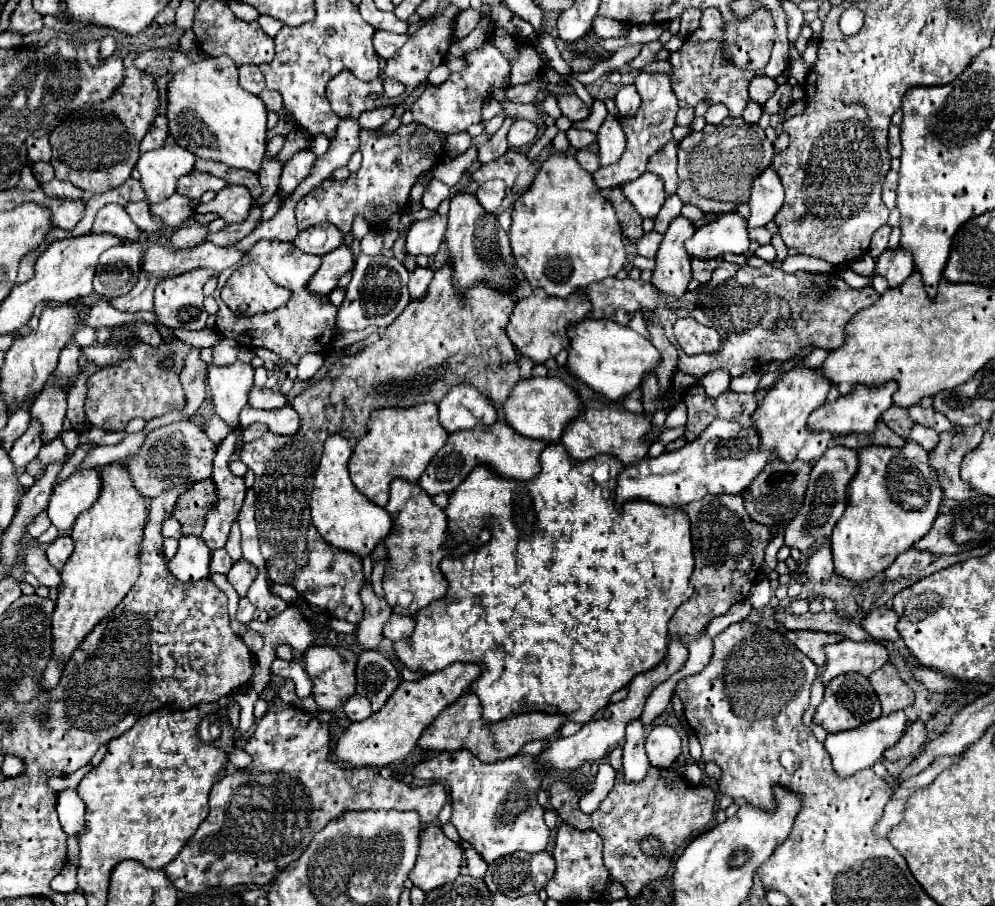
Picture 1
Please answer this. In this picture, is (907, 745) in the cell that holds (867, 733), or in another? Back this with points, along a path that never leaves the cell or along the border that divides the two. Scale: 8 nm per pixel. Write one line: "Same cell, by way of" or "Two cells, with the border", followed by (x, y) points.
Two cells, with the border (883, 757), (882, 754), (884, 753), (884, 750), (896, 744), (896, 742), (900, 739), (900, 736), (903, 734), (905, 727), (908, 726), (909, 721)

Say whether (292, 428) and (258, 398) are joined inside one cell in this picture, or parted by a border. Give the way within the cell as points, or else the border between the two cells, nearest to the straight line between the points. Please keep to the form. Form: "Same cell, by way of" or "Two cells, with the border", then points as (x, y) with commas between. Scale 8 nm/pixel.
Two cells, with the border (248, 405), (252, 406), (252, 408), (264, 410), (281, 408), (286, 405)

